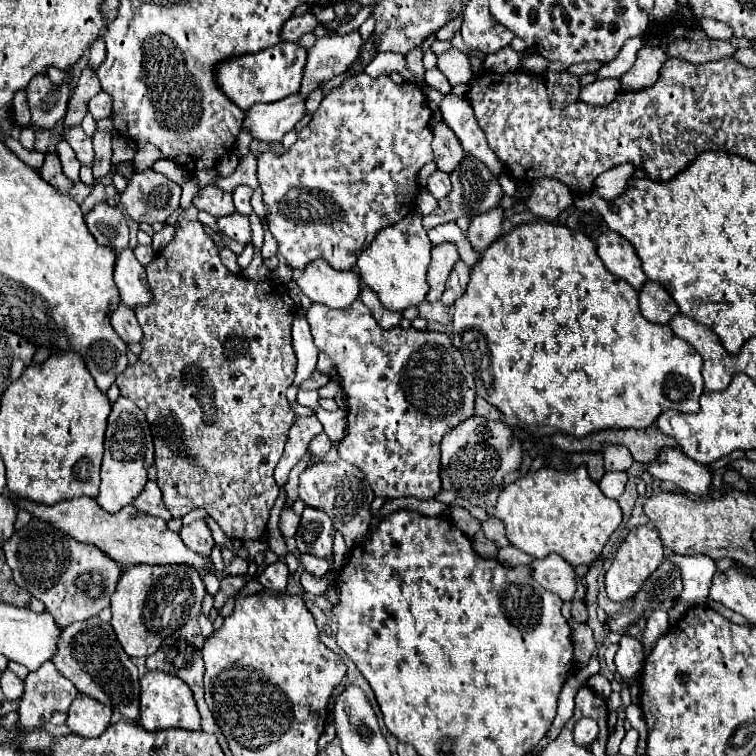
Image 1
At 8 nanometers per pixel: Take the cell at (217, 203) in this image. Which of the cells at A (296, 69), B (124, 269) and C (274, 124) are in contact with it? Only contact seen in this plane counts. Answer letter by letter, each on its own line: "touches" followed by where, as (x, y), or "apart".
A: apart
B: apart
C: apart

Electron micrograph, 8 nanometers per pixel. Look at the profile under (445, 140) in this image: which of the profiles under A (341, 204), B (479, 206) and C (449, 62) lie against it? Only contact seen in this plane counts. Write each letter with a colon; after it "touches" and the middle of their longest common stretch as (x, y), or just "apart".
A: touches (431, 143)
B: touches (458, 165)
C: apart

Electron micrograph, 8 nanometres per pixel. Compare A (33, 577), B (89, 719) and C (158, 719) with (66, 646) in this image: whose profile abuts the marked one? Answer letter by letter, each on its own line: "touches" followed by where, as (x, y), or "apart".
A: touches (81, 620)
B: touches (96, 699)
C: touches (139, 698)

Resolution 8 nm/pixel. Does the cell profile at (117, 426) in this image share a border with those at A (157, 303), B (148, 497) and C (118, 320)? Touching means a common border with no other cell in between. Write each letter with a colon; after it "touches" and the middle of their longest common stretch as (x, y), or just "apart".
A: touches (146, 421)
B: touches (139, 493)
C: apart

